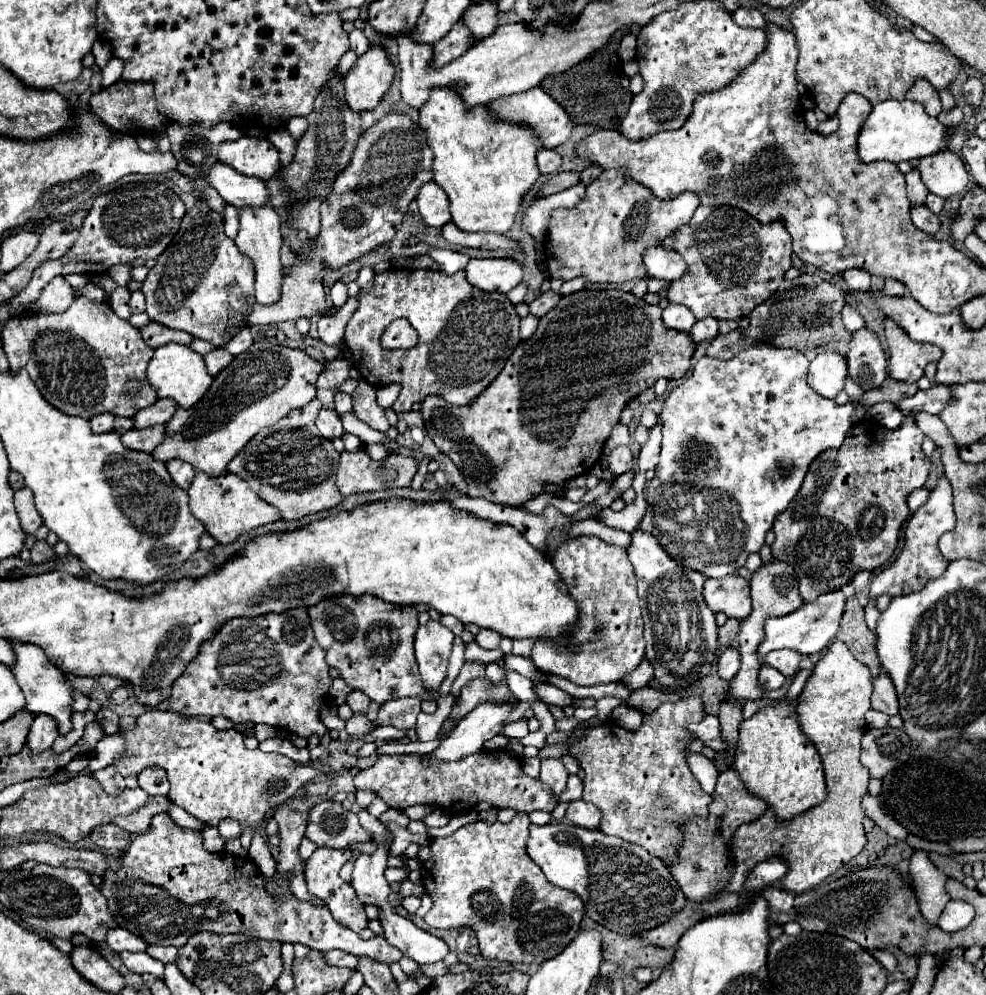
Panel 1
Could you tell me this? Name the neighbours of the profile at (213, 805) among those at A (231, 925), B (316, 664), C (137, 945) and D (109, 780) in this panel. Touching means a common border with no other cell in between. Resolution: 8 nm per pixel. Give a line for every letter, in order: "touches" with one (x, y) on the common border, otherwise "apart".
A: touches (258, 868)
B: touches (190, 716)
C: apart
D: touches (118, 771)

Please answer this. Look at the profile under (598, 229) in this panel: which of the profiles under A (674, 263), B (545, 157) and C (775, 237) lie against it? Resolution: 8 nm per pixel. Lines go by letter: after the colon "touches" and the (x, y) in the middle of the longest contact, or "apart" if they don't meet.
A: touches (642, 257)
B: apart
C: touches (686, 223)

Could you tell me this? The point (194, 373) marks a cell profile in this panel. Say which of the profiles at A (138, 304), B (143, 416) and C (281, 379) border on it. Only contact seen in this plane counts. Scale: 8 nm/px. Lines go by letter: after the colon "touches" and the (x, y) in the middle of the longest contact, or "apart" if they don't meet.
A: apart
B: touches (169, 398)
C: touches (199, 400)

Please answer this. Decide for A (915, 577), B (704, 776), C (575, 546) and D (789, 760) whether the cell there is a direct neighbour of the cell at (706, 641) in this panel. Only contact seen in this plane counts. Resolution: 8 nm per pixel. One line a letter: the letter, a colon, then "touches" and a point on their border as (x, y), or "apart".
A: apart
B: apart
C: touches (638, 600)
D: apart

